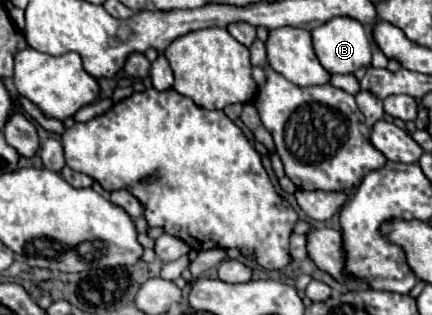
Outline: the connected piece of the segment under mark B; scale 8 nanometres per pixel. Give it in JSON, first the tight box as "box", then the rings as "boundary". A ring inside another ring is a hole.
{"box":[312,17,372,73],"boundary":[[[332,17],[330,21],[312,29],[312,43],[322,67],[332,73],[354,73],[364,65],[368,67],[372,59],[372,43],[366,35],[366,29],[352,17]]]}

